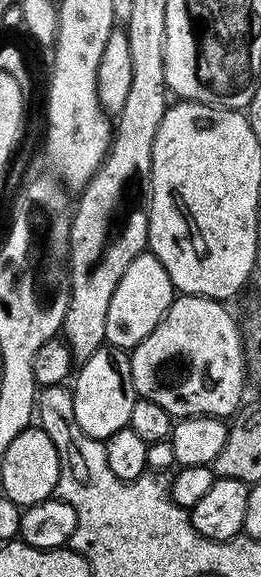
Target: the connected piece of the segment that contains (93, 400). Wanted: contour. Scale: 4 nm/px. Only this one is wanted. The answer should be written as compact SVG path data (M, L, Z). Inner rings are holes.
M103 346L76 369L77 381L71 384L75 422L91 438L104 442L120 428L130 427L132 420L129 419L133 416L133 407L139 404L139 397L133 389L129 358L130 353L124 348Z

